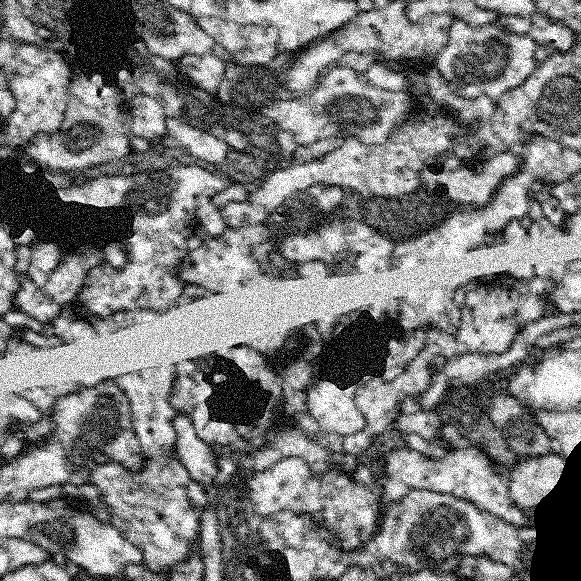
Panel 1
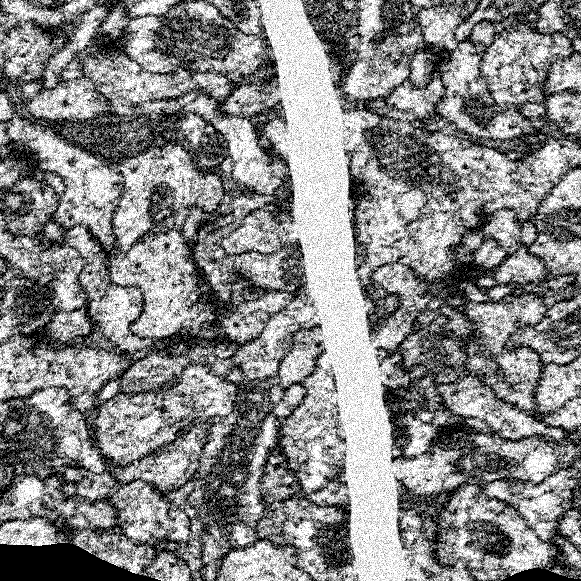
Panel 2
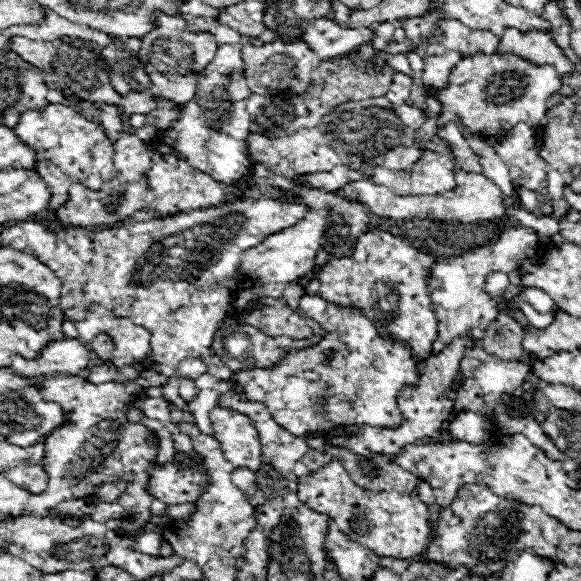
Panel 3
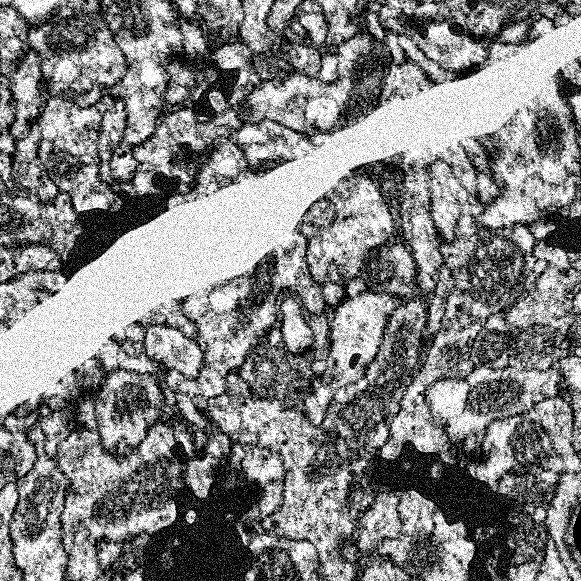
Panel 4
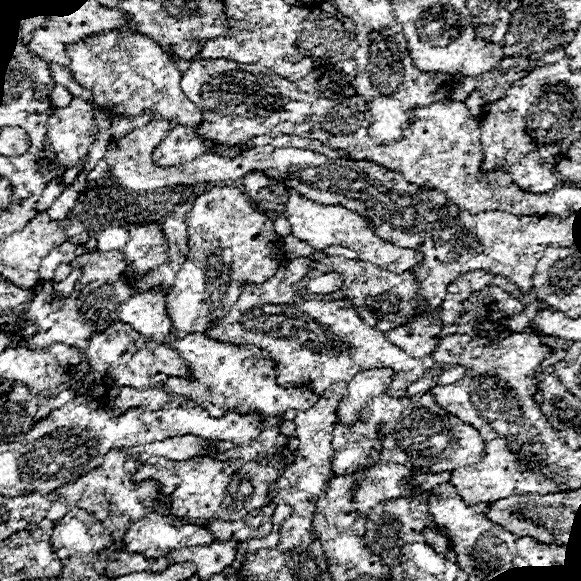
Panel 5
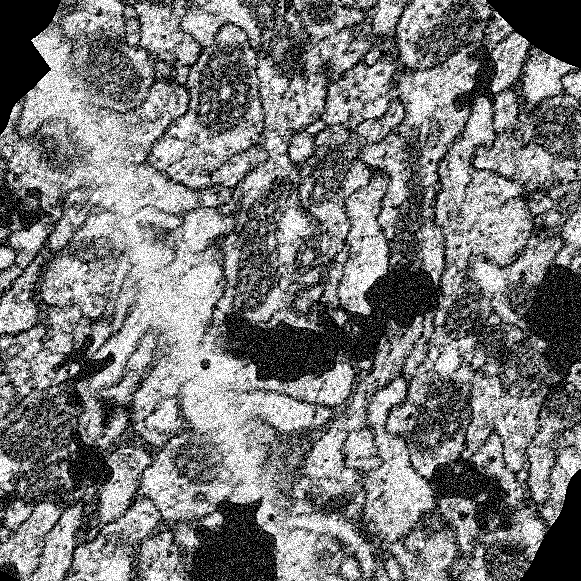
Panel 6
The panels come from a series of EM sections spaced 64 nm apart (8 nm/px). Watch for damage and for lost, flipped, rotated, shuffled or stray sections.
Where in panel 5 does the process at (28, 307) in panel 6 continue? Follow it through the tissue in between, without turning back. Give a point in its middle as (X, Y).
(153, 536)

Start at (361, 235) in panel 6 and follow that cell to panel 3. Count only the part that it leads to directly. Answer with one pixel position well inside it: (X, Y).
(284, 258)

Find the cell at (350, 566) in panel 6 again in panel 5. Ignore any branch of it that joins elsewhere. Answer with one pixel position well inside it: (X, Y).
(61, 97)

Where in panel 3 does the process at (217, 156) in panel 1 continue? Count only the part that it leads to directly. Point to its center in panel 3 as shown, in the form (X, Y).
(212, 136)

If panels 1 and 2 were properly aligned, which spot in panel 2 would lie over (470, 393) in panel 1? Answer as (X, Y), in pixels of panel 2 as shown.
(31, 284)

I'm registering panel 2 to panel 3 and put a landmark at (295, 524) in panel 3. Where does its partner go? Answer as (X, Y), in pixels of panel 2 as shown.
(233, 436)

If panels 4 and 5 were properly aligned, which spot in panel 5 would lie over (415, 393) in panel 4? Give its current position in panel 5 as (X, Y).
(377, 157)

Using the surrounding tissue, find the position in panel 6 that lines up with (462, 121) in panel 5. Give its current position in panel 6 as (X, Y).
(516, 209)

